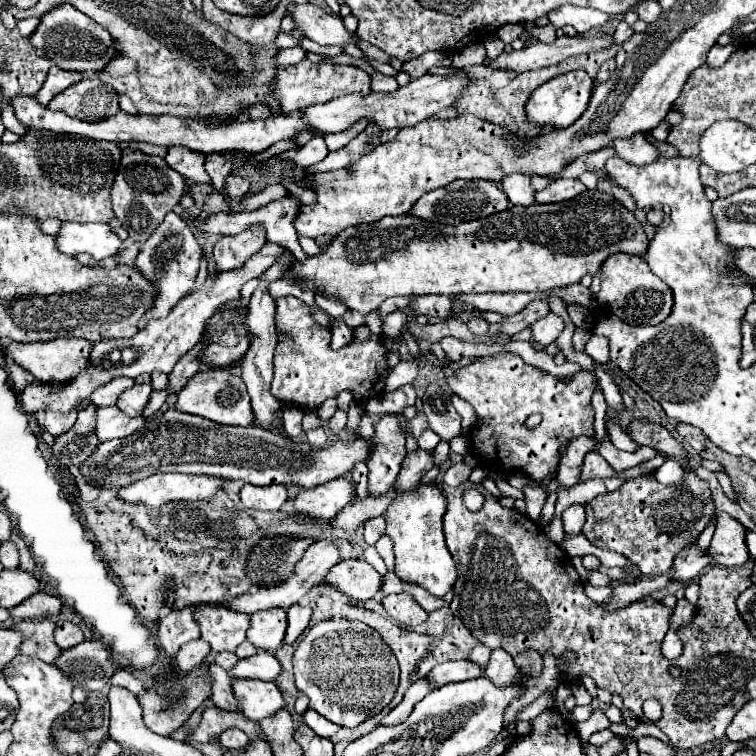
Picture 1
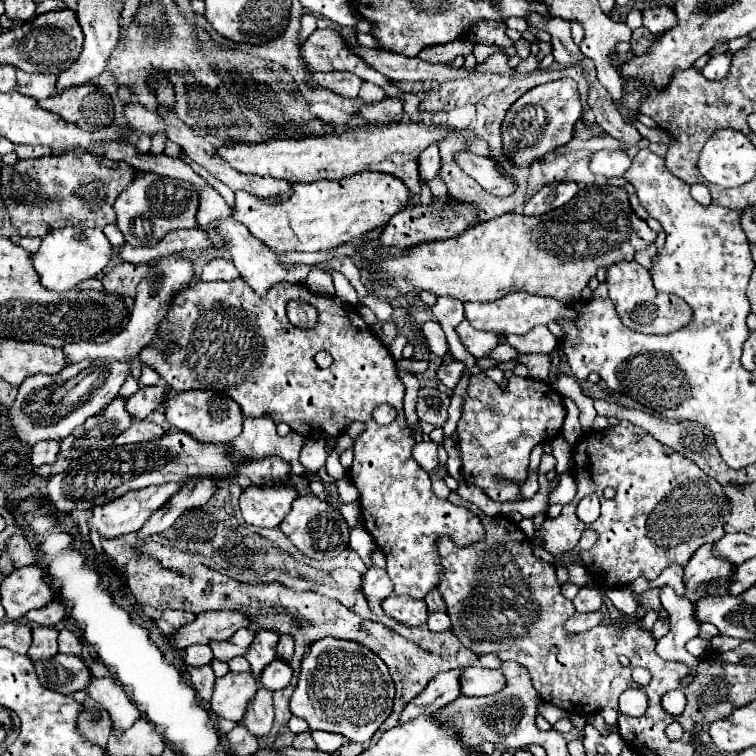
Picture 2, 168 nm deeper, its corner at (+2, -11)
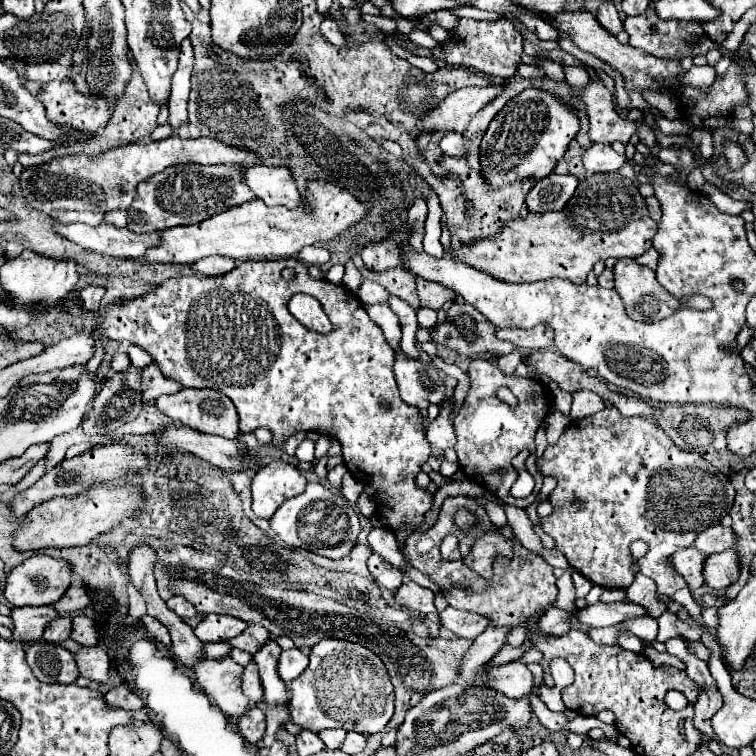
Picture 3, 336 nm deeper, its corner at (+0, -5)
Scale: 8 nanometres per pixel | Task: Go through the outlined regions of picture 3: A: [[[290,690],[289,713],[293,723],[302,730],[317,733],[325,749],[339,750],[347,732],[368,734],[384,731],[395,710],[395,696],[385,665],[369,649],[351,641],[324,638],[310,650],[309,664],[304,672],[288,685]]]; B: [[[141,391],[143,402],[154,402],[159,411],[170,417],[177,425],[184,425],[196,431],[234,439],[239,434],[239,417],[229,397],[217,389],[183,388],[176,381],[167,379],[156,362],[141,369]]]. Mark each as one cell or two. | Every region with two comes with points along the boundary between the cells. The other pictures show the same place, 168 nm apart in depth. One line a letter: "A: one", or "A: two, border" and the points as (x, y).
A: two, border (347, 731), (344, 728), (335, 727), (326, 728), (317, 733)
B: two, border (183, 388), (171, 394), (161, 394), (154, 402)

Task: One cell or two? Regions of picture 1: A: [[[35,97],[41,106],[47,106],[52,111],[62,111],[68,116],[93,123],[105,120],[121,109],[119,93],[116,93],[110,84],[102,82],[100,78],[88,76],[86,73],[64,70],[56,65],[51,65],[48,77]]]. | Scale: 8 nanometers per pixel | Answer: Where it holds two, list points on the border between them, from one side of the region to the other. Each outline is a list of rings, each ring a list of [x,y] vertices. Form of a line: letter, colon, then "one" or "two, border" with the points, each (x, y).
A: two, border (87, 76), (60, 91), (48, 103), (48, 106)

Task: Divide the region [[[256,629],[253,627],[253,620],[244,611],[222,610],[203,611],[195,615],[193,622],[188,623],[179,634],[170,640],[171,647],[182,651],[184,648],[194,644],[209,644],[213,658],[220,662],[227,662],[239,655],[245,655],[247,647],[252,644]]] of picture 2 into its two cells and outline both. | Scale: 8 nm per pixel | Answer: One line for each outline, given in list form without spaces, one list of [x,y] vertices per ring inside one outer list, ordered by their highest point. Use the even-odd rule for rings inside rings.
[[[203,611],[195,615],[193,622],[179,630],[179,634],[172,638],[170,643],[171,647],[182,651],[190,645],[229,639],[236,631],[251,627],[253,627],[253,620],[244,611]]]
[[[242,628],[236,631],[232,637],[223,641],[210,641],[209,647],[212,650],[213,658],[220,662],[227,662],[239,655],[245,655],[247,647],[252,644],[256,629]]]

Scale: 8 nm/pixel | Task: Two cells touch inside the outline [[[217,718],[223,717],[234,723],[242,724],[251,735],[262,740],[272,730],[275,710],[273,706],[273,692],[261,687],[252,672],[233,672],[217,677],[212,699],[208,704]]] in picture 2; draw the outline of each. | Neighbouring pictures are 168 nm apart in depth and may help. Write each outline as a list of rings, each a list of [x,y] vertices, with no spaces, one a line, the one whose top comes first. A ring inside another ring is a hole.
[[[233,672],[217,677],[209,708],[217,715],[234,723],[243,723],[252,699],[259,691],[259,682],[252,672]]]
[[[260,685],[241,724],[248,729],[251,735],[262,740],[272,730],[274,718],[273,692]]]

